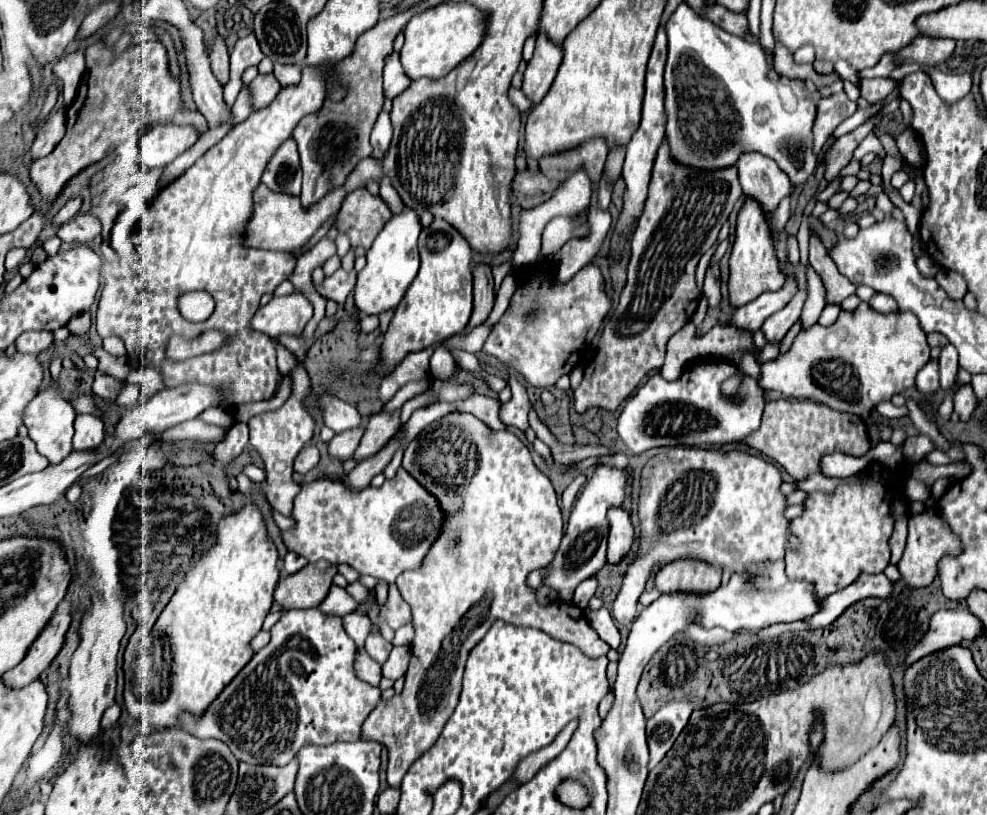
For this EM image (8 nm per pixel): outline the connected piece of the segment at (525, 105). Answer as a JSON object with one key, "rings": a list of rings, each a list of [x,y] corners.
{"rings":[[[510,87],[508,97],[510,97],[510,101],[512,101],[520,111],[528,111],[528,109],[532,107],[532,103],[530,103],[530,101],[524,97],[524,93],[522,93],[520,89],[516,89],[516,87]]]}

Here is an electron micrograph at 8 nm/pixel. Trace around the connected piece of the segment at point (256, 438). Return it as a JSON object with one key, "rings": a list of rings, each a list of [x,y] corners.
{"rings":[[[302,365],[292,369],[290,375],[294,379],[294,387],[292,387],[292,395],[288,397],[288,401],[280,409],[260,413],[260,415],[256,415],[248,421],[250,445],[260,453],[260,457],[264,461],[264,467],[266,467],[266,481],[268,481],[266,495],[268,495],[268,501],[276,511],[280,511],[282,515],[288,515],[288,517],[292,517],[292,499],[300,491],[300,485],[292,481],[292,471],[294,471],[292,463],[294,463],[298,451],[312,439],[314,427],[316,427],[316,421],[314,421],[308,405],[306,405],[306,399],[312,393],[310,377],[308,377],[308,373]]]}

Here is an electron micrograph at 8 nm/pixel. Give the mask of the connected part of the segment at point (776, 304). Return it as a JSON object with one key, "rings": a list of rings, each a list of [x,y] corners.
{"rings":[[[794,275],[786,277],[784,281],[784,287],[780,287],[780,291],[766,291],[764,295],[760,295],[758,299],[742,305],[730,323],[738,325],[738,327],[744,327],[744,329],[750,329],[750,331],[758,331],[764,323],[766,317],[770,317],[772,313],[780,311],[798,291],[798,281]]]}

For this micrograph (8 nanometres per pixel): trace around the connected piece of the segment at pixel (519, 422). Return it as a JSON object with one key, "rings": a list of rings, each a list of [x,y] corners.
{"rings":[[[510,377],[508,381],[510,389],[512,389],[512,399],[502,405],[502,411],[500,411],[500,417],[506,425],[514,425],[514,427],[520,427],[522,431],[528,427],[528,409],[530,409],[530,399],[526,395],[526,389],[514,379]]]}

